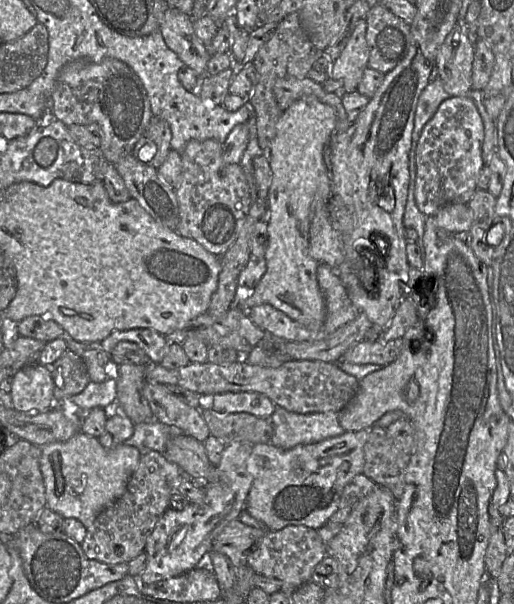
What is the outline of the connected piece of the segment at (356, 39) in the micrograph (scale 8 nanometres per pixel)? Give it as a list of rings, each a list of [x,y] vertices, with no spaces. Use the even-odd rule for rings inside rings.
[[[360,19],[340,56],[332,62],[330,78],[342,80],[344,93],[357,91],[364,70],[368,67],[370,50],[366,41],[366,28],[366,19]]]

